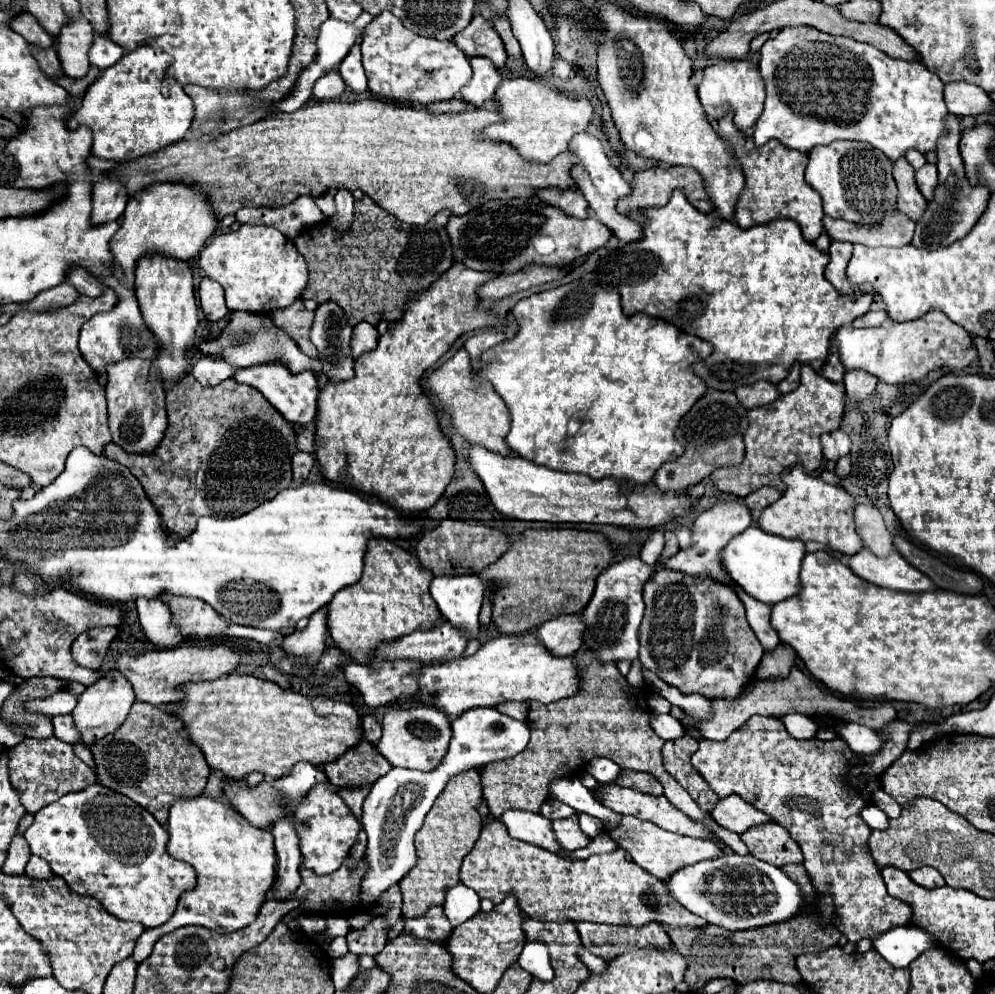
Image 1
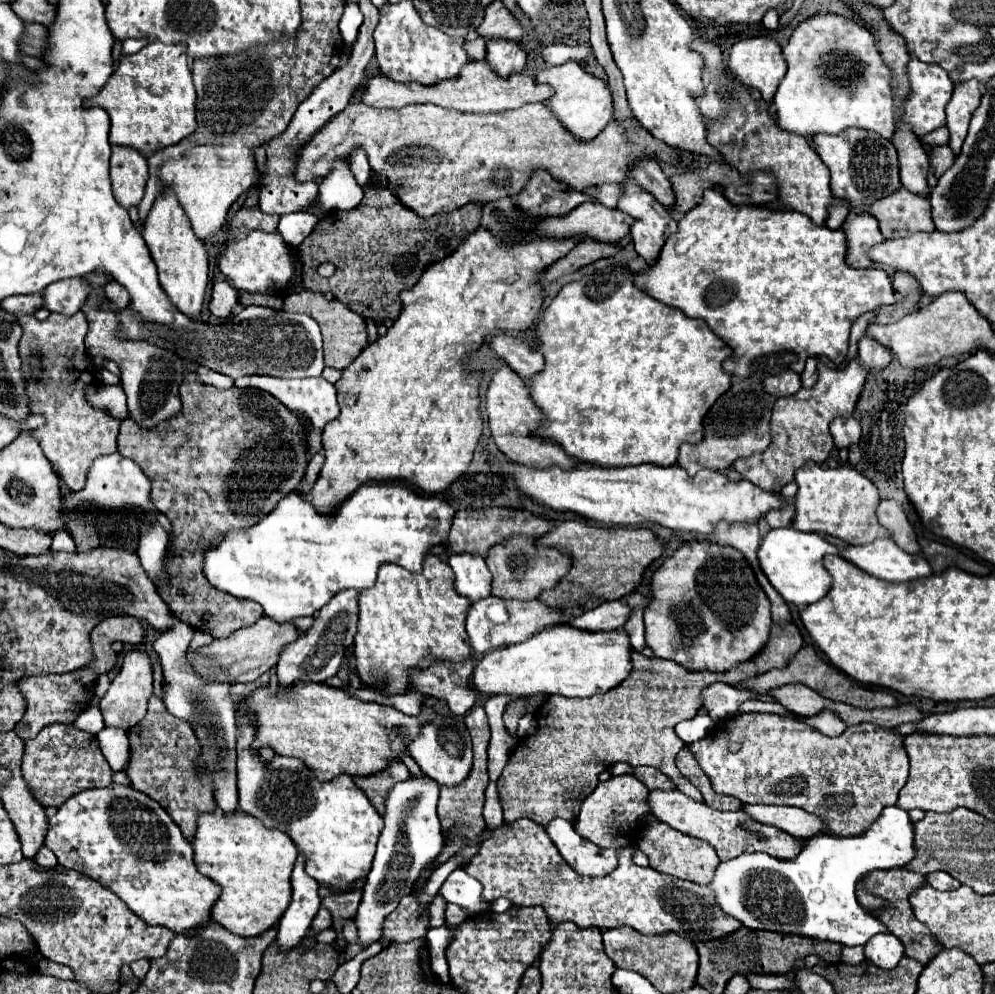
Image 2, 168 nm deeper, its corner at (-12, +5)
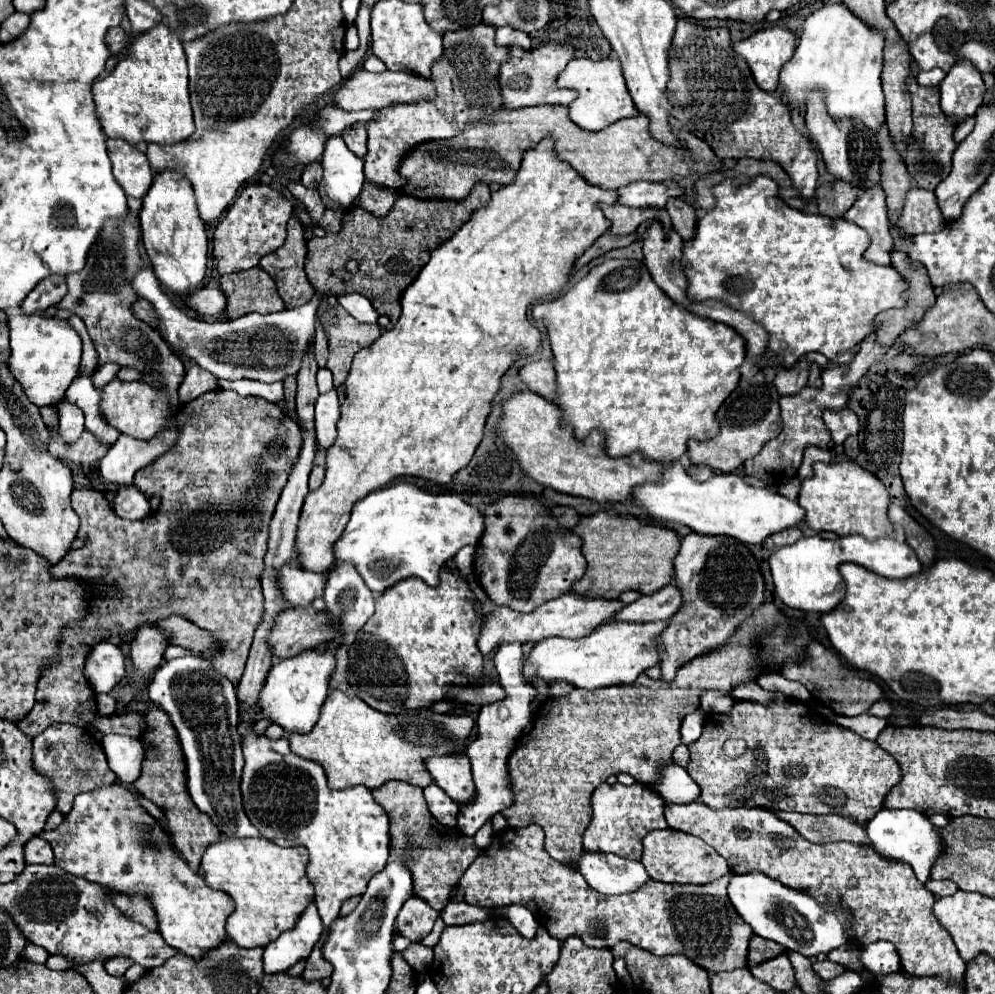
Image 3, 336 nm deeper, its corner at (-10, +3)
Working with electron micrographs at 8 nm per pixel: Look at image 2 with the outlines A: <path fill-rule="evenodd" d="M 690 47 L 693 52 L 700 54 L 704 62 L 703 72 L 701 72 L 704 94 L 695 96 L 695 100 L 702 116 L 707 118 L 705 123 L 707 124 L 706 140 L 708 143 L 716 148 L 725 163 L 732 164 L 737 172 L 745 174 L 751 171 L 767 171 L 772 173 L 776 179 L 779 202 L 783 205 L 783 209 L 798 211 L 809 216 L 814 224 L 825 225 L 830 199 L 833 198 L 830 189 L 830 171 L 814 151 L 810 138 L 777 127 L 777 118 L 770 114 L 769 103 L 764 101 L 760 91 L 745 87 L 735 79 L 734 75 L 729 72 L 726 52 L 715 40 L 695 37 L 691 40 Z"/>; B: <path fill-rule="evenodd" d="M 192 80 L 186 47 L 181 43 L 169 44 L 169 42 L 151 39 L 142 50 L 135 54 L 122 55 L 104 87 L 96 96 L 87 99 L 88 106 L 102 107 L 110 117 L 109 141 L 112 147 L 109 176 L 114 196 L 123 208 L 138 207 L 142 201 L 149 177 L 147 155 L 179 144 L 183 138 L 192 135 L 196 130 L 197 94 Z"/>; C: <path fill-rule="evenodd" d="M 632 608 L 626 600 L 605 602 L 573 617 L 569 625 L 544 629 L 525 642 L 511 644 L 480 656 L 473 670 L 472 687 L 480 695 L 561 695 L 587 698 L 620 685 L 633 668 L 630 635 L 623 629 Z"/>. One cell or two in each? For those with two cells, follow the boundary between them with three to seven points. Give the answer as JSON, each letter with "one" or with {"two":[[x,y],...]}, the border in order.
{"A":"one","B":{"two":[[112,146],[114,144],[128,146],[147,154]]},"C":{"two":[[569,624],[581,630],[590,631],[622,629]]}}

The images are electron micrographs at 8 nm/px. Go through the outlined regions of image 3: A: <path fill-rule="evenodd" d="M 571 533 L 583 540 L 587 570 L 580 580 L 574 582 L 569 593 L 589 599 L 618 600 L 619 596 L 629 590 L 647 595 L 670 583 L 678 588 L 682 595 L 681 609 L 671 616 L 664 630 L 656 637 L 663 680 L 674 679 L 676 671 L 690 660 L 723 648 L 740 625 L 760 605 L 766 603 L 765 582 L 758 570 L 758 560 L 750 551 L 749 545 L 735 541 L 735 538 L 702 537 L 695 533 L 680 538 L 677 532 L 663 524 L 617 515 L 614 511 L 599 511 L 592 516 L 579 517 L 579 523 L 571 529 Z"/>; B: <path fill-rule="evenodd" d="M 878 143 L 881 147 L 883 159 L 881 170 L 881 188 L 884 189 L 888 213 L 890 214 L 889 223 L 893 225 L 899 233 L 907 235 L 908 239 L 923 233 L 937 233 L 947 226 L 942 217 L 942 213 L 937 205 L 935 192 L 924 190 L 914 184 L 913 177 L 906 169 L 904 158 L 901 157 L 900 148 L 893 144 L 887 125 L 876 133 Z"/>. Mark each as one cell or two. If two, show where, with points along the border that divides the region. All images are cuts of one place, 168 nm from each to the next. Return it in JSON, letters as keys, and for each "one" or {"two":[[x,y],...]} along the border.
{"A":{"two":[[681,538],[677,552],[672,560],[671,578],[673,582]]},"B":{"two":[[914,184],[905,193],[902,207],[897,213],[893,225]]}}

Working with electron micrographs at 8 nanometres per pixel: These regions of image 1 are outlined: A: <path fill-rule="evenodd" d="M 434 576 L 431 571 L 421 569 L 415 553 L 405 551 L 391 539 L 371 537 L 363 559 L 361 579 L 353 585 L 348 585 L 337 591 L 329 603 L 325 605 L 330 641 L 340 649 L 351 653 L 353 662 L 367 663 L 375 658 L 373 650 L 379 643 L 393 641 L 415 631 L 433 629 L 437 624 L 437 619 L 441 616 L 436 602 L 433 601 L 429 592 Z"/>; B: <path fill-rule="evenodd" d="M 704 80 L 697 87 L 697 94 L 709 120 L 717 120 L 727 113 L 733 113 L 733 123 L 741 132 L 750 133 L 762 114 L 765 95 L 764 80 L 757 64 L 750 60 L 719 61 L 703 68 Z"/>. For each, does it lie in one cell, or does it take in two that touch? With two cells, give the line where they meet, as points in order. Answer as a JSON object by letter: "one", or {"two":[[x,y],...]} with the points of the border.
{"A":"one","B":"one"}

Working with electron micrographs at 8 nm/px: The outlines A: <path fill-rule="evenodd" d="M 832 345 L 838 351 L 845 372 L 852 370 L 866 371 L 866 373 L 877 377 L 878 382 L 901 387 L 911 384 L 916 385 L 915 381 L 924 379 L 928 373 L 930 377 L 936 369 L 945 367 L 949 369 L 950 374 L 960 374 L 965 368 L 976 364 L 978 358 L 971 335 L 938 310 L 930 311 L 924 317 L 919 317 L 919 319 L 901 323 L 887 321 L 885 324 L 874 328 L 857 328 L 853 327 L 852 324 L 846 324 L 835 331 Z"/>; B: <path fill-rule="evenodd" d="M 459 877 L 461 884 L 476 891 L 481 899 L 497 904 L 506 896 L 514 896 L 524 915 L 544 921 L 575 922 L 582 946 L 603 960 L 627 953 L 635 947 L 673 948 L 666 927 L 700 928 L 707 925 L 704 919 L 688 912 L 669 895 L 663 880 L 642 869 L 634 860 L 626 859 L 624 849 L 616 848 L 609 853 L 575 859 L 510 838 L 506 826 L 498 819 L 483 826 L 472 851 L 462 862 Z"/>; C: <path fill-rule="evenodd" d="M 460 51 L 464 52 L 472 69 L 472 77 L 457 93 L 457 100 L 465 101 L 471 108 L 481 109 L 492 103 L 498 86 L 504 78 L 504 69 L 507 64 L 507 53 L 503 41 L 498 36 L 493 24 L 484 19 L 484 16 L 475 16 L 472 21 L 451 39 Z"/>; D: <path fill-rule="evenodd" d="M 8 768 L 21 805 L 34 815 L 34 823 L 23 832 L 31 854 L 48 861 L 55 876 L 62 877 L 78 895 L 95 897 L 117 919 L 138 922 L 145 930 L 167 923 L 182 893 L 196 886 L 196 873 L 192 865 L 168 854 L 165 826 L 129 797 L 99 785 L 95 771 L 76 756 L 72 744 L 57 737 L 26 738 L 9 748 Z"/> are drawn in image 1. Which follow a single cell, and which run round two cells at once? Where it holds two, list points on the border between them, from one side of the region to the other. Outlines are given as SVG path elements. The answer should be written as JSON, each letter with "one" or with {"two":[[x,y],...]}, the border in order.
{"A":"one","B":{"two":[[575,922],[577,920],[587,920],[639,926],[654,921],[661,923],[665,927]]},"C":{"two":[[469,60],[473,56],[483,56],[502,71]]},"D":{"two":[[96,782],[94,781],[82,790],[68,792],[60,796],[33,814]]}}

